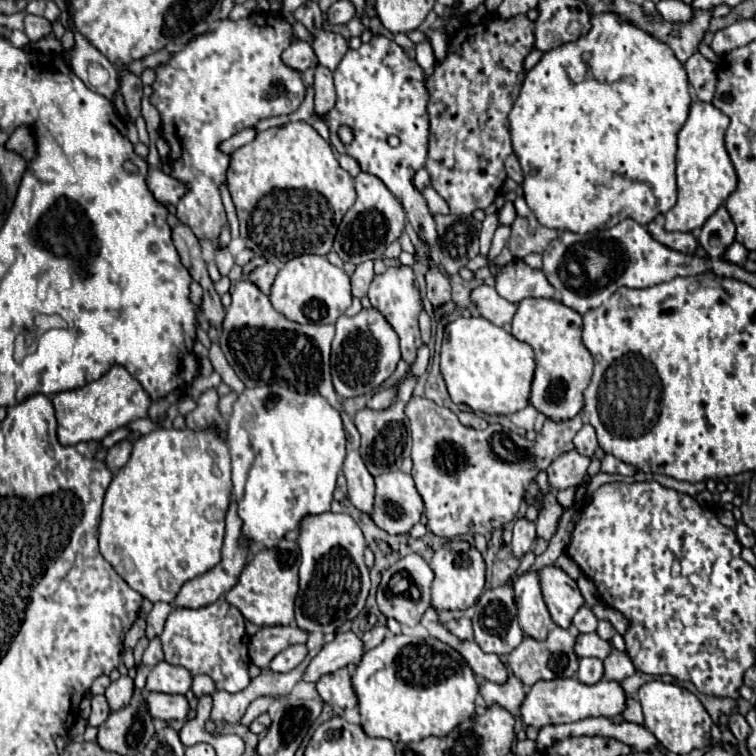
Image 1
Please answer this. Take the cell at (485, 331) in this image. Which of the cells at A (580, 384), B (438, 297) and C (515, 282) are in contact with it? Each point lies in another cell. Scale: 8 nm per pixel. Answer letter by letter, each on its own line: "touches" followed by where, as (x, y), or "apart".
A: touches (533, 360)
B: apart
C: apart

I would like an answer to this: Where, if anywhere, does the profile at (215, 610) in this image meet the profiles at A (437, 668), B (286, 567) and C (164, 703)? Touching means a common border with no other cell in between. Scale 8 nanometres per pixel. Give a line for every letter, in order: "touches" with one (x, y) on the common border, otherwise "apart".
A: apart
B: touches (235, 607)
C: apart

